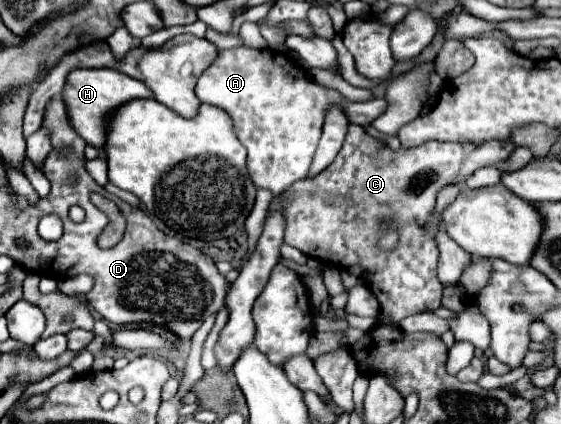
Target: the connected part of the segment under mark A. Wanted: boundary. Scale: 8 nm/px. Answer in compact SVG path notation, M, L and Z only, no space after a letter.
M244 46L218 52L216 61L198 79L196 95L202 103L210 103L220 109L226 109L226 113L234 121L236 137L248 149L248 169L250 169L254 185L270 189L274 195L280 195L294 181L304 179L308 175L314 151L318 147L320 133L322 133L324 117L332 105L338 105L340 109L344 109L348 121L356 125L372 123L386 109L384 99L372 99L372 101L362 101L362 103L346 101L338 91L312 81L308 73L304 71L304 67L290 55L265 48L253 49L252 57L251 50Z

